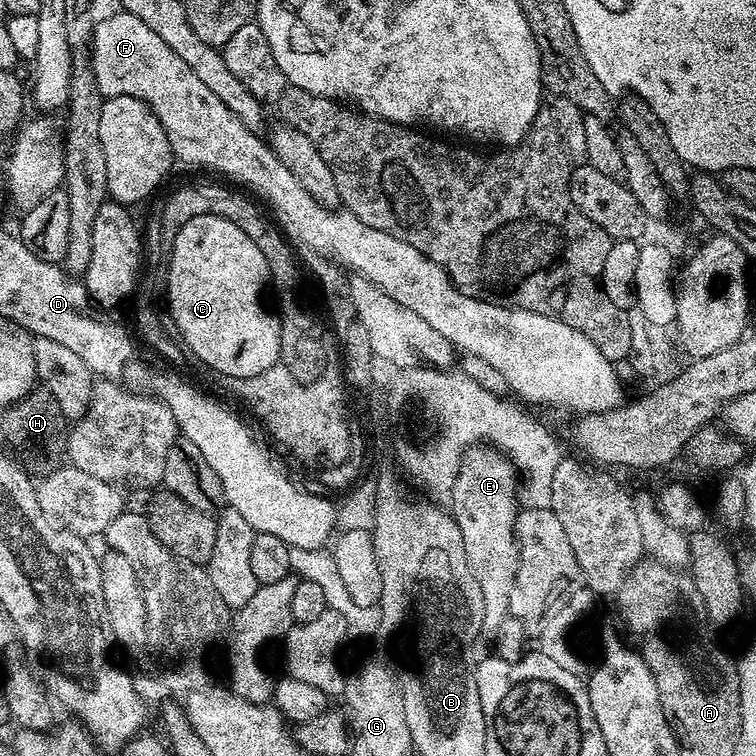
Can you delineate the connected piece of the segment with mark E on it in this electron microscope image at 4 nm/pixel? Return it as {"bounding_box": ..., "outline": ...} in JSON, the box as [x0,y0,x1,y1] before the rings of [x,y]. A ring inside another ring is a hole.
{"bounding_box":[450,450,520,641],"outline":[[[480,450],[465,455],[461,470],[450,493],[450,515],[462,532],[466,562],[482,590],[483,639],[495,641],[498,626],[510,615],[510,590],[518,574],[520,551],[516,546],[516,514],[518,511],[518,474],[503,455],[483,456]]]}

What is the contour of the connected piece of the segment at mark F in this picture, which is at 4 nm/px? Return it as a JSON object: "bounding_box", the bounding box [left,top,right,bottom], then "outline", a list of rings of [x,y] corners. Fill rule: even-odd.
{"bounding_box":[90,10,625,414],"outline":[[[116,10],[113,16],[108,16],[105,20],[104,17],[97,19],[90,43],[90,63],[94,82],[101,96],[105,98],[129,96],[138,98],[152,107],[166,130],[173,157],[179,163],[181,160],[184,164],[213,168],[214,171],[221,172],[232,180],[241,180],[242,183],[249,184],[253,188],[251,191],[272,207],[271,215],[275,223],[293,245],[305,244],[309,248],[307,250],[309,253],[323,256],[339,264],[349,273],[364,276],[370,282],[374,282],[374,286],[390,294],[394,302],[402,302],[406,310],[414,310],[418,318],[430,322],[430,326],[434,326],[434,330],[438,330],[438,334],[442,334],[442,338],[446,338],[453,349],[460,351],[461,348],[461,353],[482,358],[482,362],[490,362],[490,366],[494,366],[494,370],[502,374],[509,389],[513,393],[516,391],[522,399],[529,400],[532,404],[569,408],[570,411],[576,412],[575,414],[605,412],[620,407],[625,396],[620,389],[616,372],[612,369],[615,368],[613,361],[603,356],[594,346],[594,342],[590,342],[584,334],[574,330],[574,326],[566,326],[566,322],[556,320],[553,316],[543,316],[521,308],[498,306],[462,294],[452,285],[447,270],[438,266],[438,262],[430,262],[430,258],[414,250],[414,246],[382,230],[366,226],[366,222],[362,222],[346,210],[340,210],[340,213],[332,212],[336,210],[315,200],[306,190],[306,186],[302,186],[302,182],[298,182],[298,178],[294,178],[294,174],[290,174],[290,170],[286,170],[286,166],[278,162],[278,158],[267,143],[261,137],[259,140],[256,137],[257,133],[243,124],[233,112],[226,110],[226,106],[222,106],[222,101],[194,75],[194,70],[190,70],[190,66],[186,66],[186,62],[182,62],[182,58],[178,58],[178,54],[174,54],[174,50],[170,50],[170,46],[166,46],[166,42],[162,42],[162,38],[158,38],[158,34],[154,34],[154,30],[146,26],[146,22],[142,22],[142,18],[134,18],[134,14]]]}

